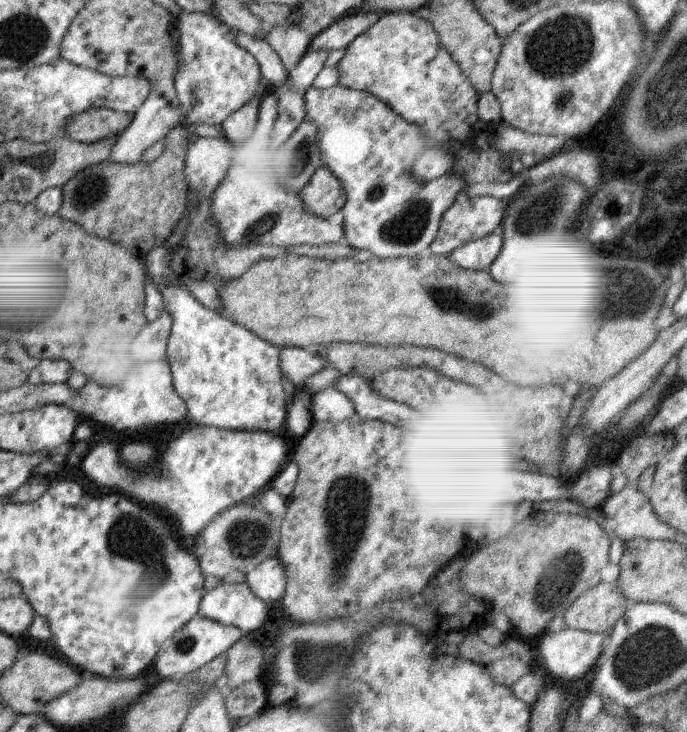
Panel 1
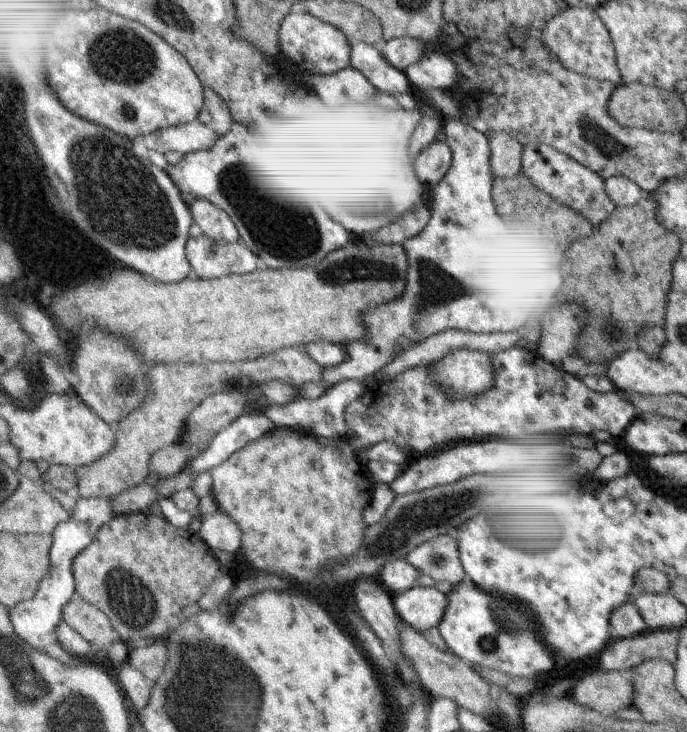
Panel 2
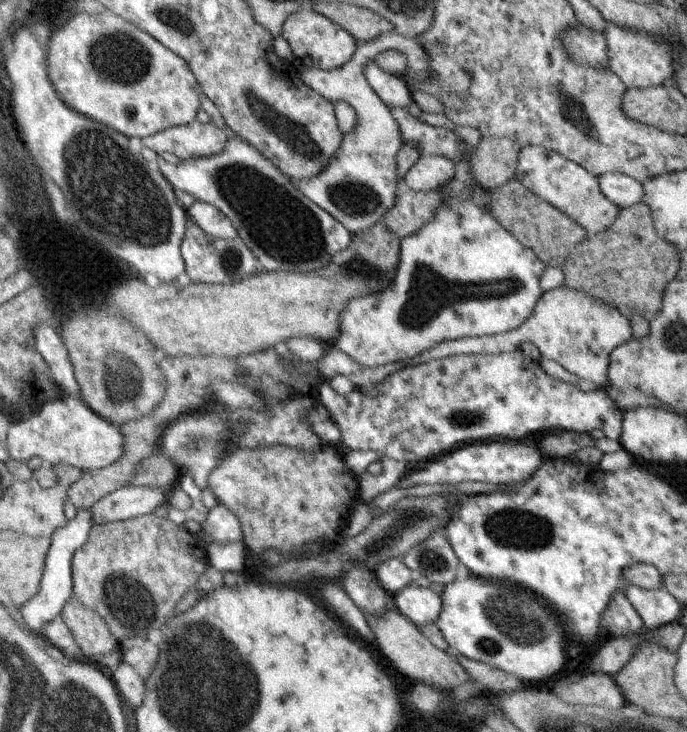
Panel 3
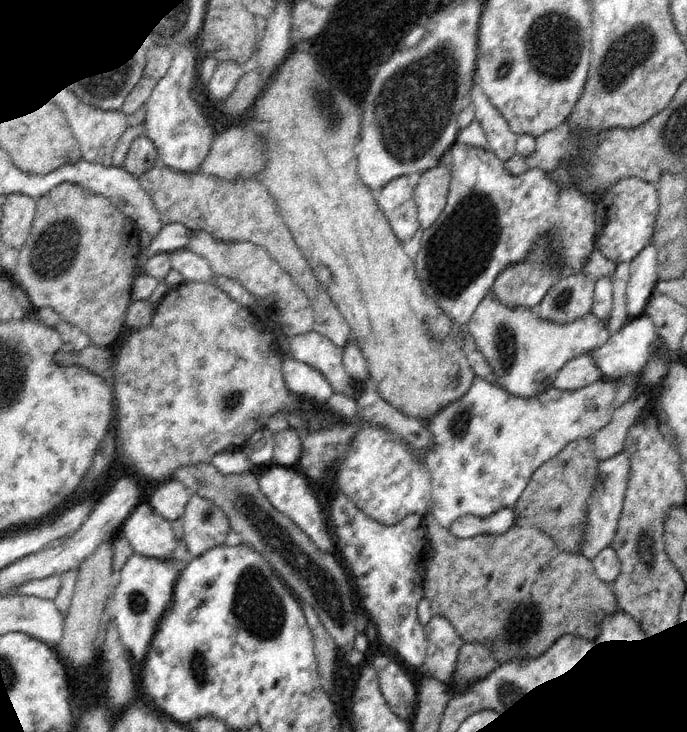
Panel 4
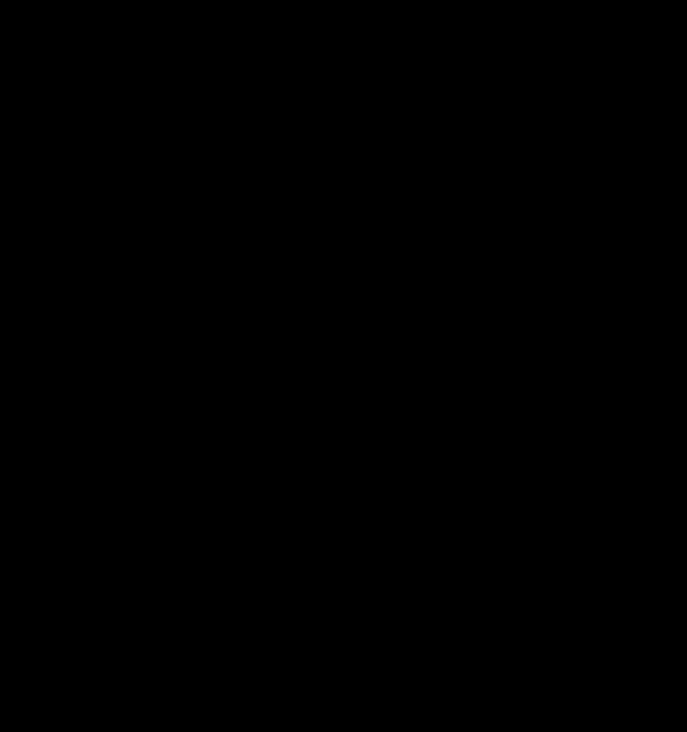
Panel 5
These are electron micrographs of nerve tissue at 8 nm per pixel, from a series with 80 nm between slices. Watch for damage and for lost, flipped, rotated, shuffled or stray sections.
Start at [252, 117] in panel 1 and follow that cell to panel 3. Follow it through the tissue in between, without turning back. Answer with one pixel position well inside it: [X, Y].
[428, 174]

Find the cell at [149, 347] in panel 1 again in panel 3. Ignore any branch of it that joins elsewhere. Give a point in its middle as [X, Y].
[463, 275]

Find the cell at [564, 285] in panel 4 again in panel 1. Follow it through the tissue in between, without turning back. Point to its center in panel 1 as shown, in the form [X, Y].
[294, 163]

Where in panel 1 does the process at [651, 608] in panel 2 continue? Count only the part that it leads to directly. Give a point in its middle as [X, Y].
[12, 616]

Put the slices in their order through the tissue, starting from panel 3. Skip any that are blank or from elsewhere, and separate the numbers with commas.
3, 2, 4, 1

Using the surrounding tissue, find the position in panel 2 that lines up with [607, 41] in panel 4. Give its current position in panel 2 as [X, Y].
[137, 2]

